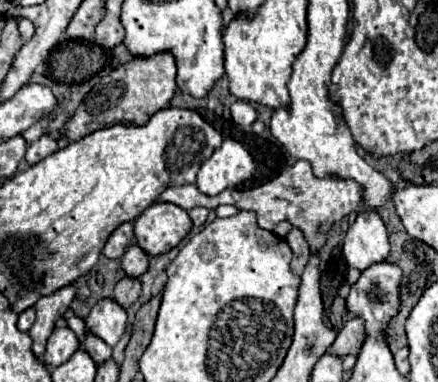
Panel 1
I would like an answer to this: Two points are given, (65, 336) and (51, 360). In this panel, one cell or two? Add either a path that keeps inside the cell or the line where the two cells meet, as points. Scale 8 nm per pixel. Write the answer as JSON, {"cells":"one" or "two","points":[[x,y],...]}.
{"cells":"one","points":[[54,358]]}

